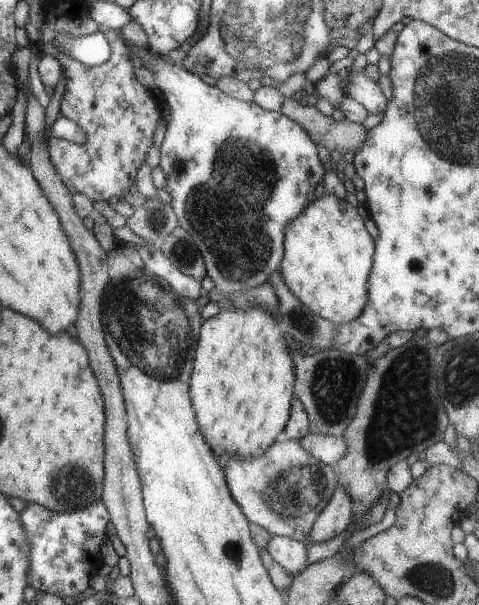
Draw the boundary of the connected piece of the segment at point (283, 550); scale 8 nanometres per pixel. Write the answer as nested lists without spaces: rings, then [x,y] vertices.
[[[273,535],[266,550],[269,555],[285,570],[294,576],[306,568],[306,544],[284,535]]]

